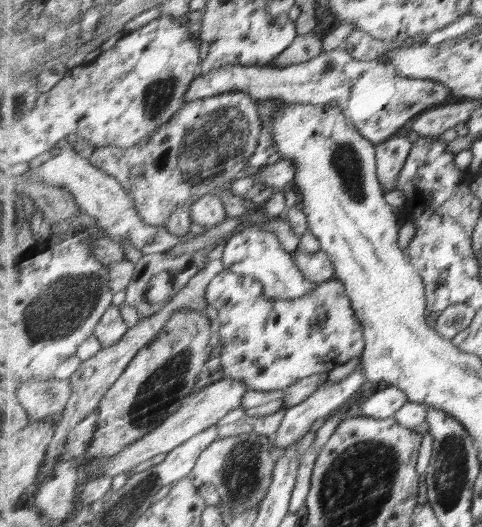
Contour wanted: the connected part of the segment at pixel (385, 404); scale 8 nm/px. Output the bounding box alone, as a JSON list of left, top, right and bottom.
[361,385,409,419]

